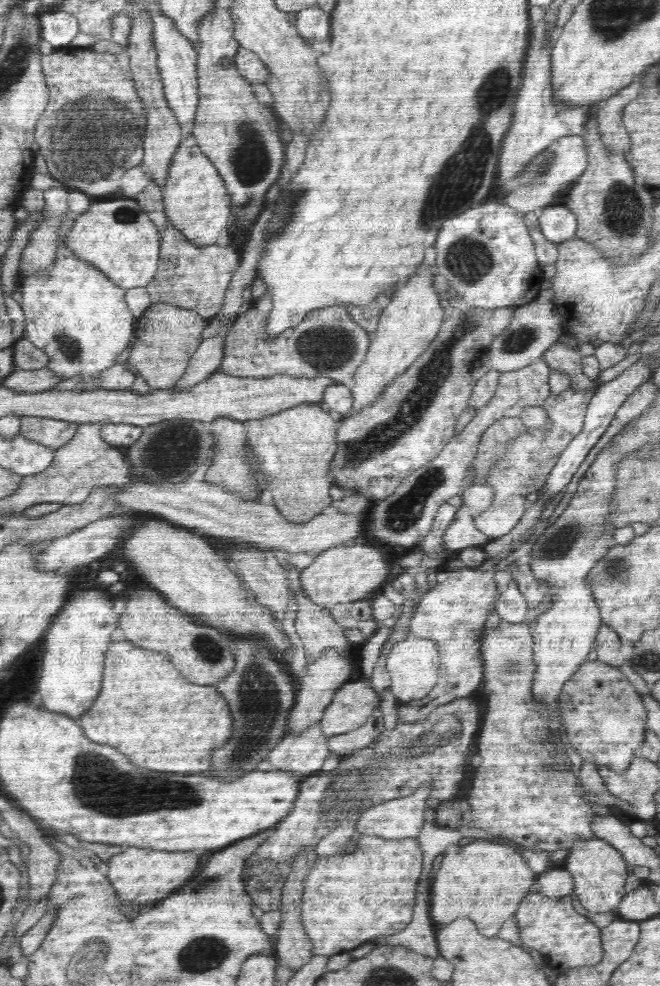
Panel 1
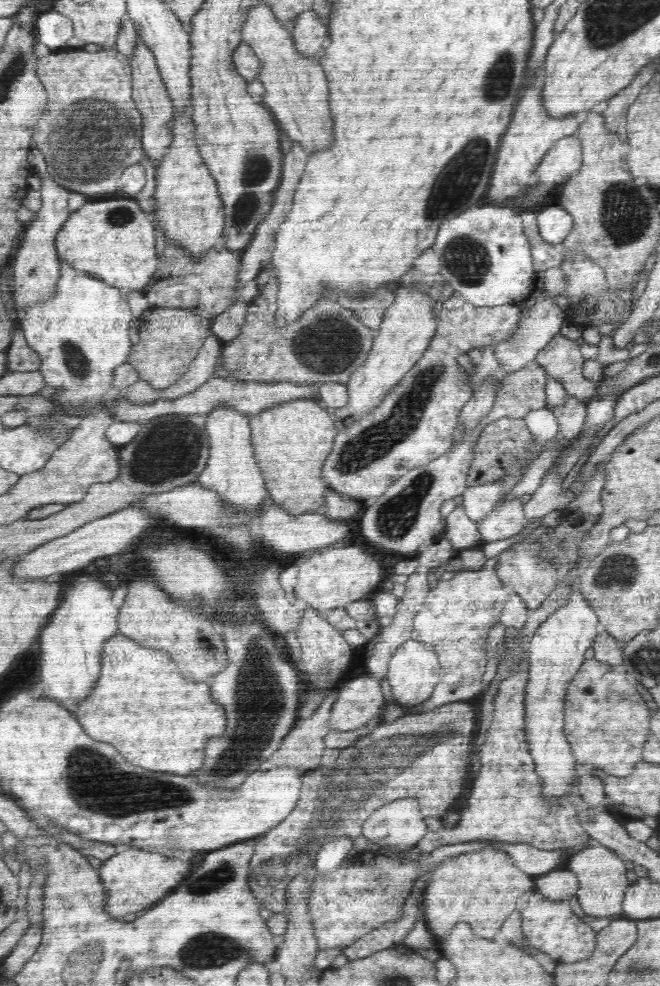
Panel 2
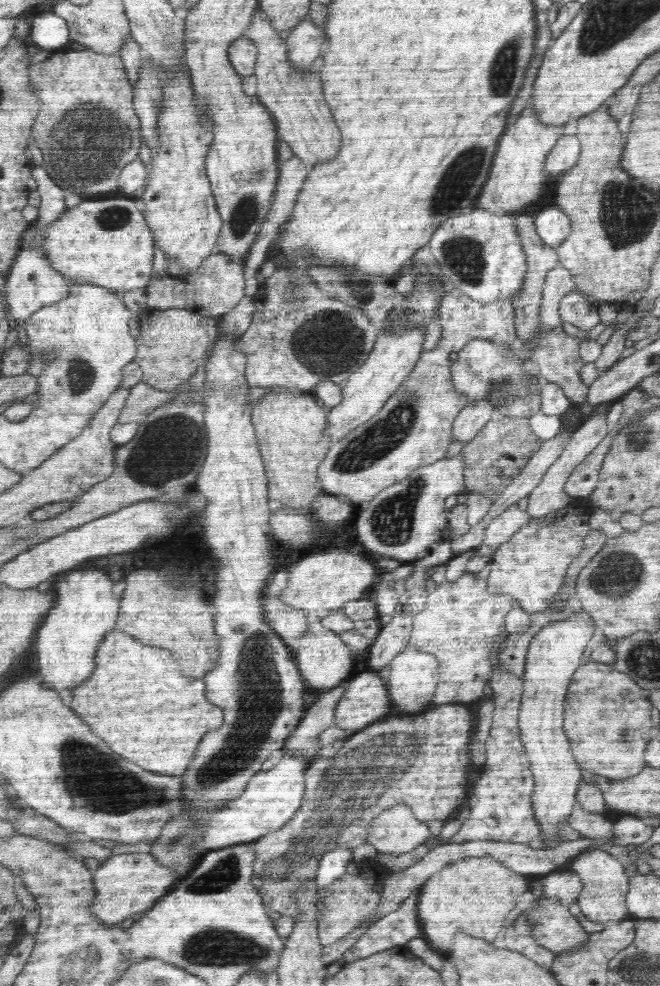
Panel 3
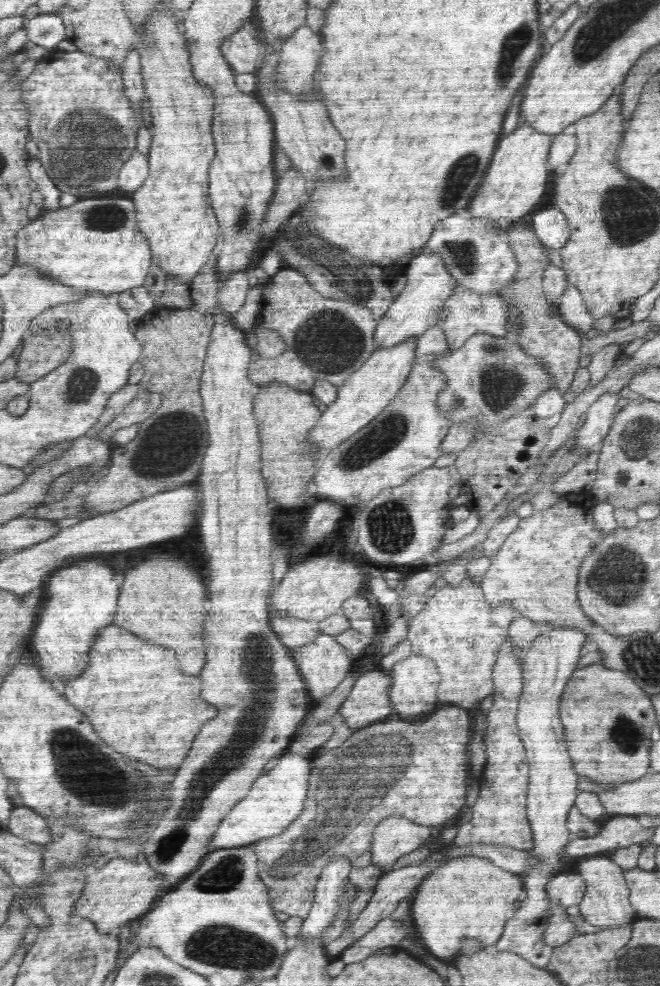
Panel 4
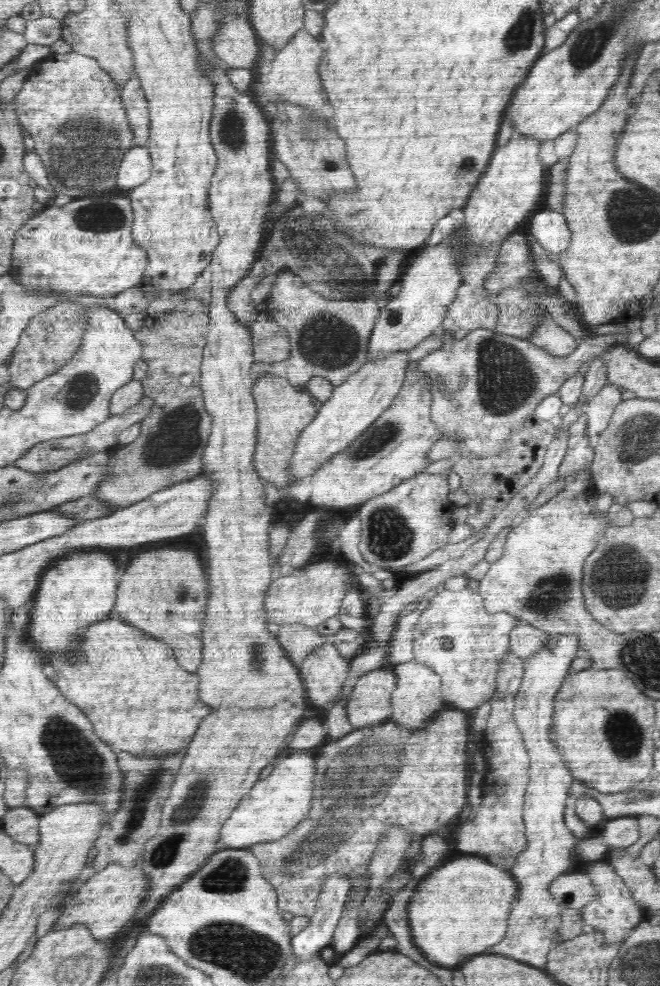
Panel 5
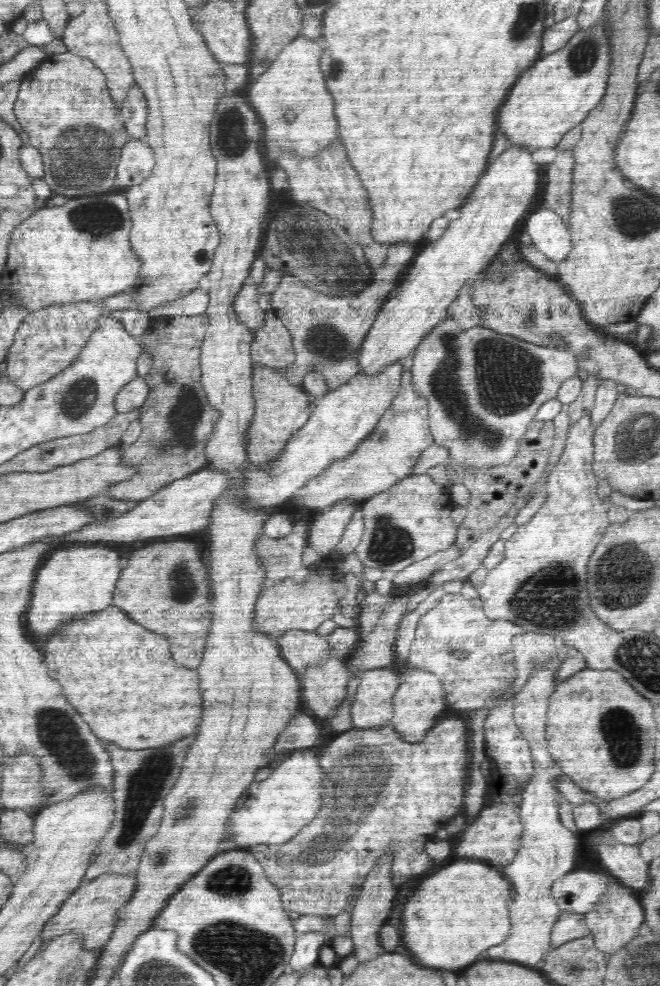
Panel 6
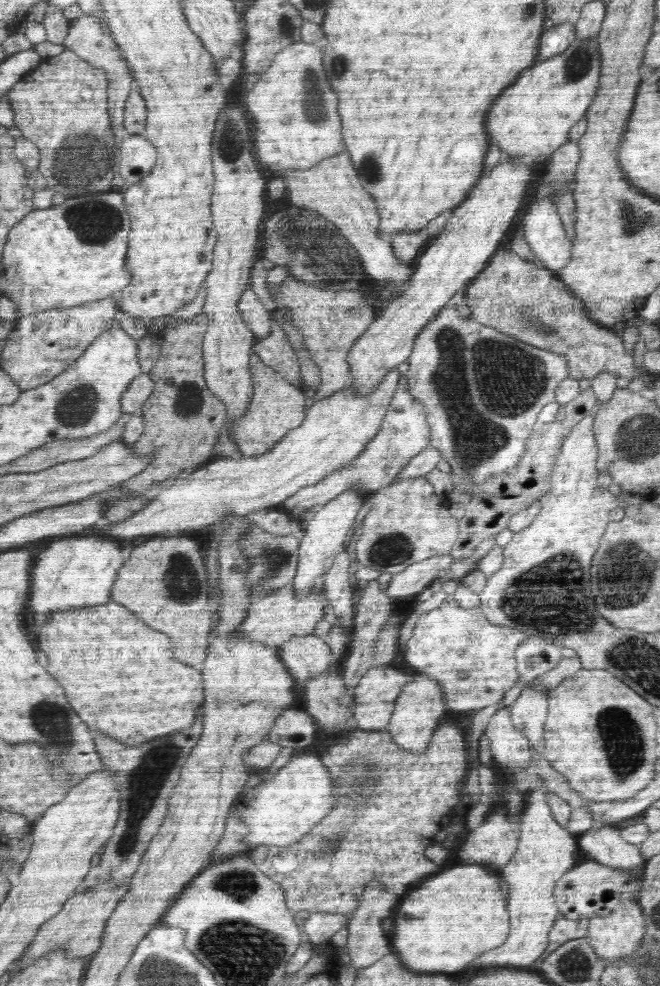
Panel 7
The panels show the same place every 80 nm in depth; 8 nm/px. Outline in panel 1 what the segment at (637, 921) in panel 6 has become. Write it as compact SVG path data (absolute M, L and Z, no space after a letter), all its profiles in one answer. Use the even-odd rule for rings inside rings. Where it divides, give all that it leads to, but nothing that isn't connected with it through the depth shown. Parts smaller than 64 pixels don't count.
M580 838L570 849L566 857L566 869L575 881L573 895L581 906L590 912L616 912L619 903L625 896L625 882L628 878L628 864L624 861L622 853L601 838Z

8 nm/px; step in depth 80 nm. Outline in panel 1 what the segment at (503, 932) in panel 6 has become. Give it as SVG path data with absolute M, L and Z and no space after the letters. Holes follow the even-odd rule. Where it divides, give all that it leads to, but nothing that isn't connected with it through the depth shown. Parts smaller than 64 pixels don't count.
M482 839L465 841L459 850L449 850L440 862L440 870L430 886L432 888L430 891L432 902L429 902L430 918L434 924L440 924L440 926L450 924L460 916L470 918L478 926L478 932L482 936L492 938L498 934L502 924L510 916L514 916L514 912L518 910L518 904L521 904L522 900L530 894L530 888L535 882L537 882L536 873L526 868L526 863L515 845Z

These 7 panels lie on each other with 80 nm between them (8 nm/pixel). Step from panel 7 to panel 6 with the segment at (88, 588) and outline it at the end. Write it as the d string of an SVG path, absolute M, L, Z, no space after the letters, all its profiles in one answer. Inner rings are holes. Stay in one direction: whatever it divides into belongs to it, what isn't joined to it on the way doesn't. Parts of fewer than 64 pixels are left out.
M74 543L54 549L37 570L31 602L24 615L32 632L44 641L52 633L59 631L64 622L112 606L113 592L123 564L120 554L106 546Z

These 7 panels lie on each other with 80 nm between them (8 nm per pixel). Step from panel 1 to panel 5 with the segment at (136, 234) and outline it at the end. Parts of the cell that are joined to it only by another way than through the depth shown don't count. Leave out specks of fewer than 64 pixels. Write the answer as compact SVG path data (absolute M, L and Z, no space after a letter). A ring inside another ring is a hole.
M124 196L71 199L61 207L47 205L15 234L9 274L26 290L108 296L140 286L146 252L134 246L133 208Z

